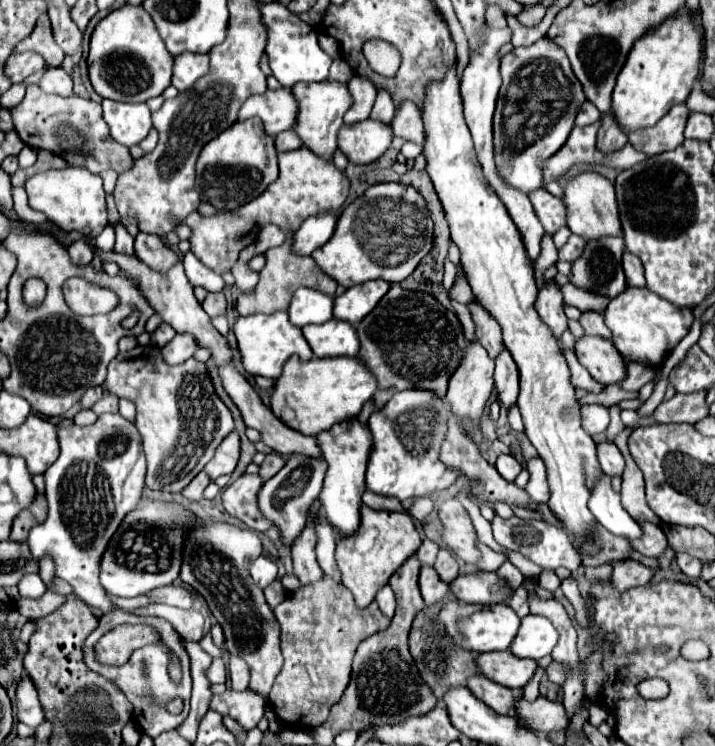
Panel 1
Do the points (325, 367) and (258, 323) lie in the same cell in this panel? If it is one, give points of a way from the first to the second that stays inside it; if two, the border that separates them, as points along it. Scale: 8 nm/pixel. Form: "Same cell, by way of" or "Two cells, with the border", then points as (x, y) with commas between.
Two cells, with the border (276, 381), (282, 374), (285, 362), (291, 356), (297, 355), (304, 361), (309, 361), (314, 357)

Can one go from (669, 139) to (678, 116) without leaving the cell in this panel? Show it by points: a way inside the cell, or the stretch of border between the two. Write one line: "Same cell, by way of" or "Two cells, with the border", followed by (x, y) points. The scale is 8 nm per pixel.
Same cell, by way of (669, 127)

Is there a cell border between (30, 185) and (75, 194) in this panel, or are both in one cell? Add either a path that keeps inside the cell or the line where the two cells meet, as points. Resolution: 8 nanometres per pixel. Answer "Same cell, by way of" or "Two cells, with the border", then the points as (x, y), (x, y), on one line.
Same cell, by way of (53, 191)

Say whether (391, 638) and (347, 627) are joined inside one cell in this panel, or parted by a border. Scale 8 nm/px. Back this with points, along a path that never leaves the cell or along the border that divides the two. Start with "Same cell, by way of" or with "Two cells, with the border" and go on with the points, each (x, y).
Two cells, with the border (333, 706), (341, 701), (351, 681), (353, 660), (359, 644), (369, 636), (386, 630), (389, 627), (390, 619)

